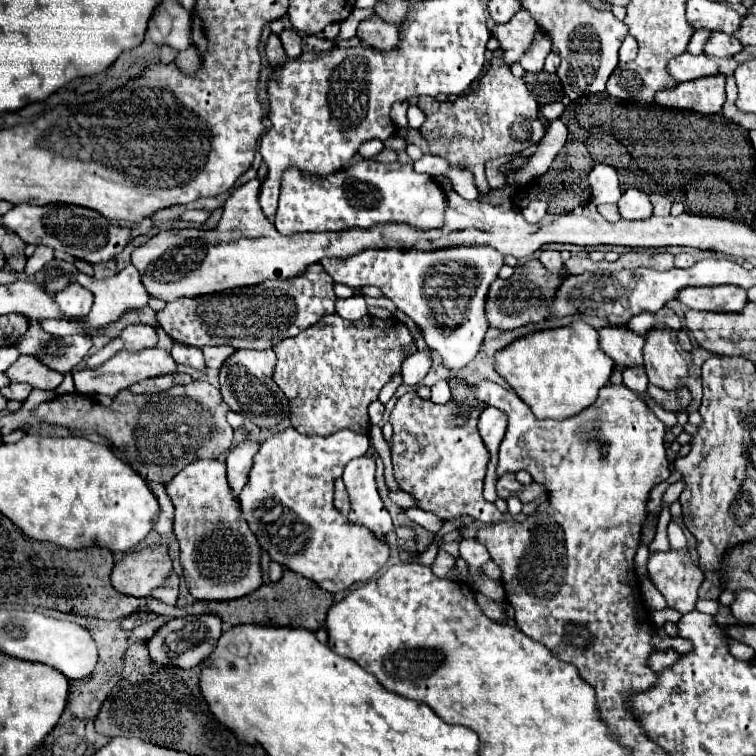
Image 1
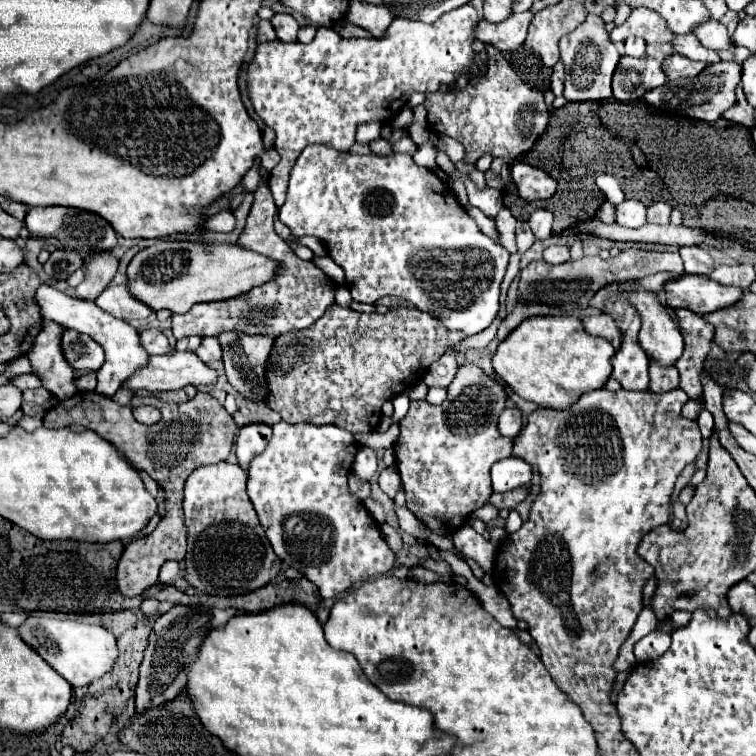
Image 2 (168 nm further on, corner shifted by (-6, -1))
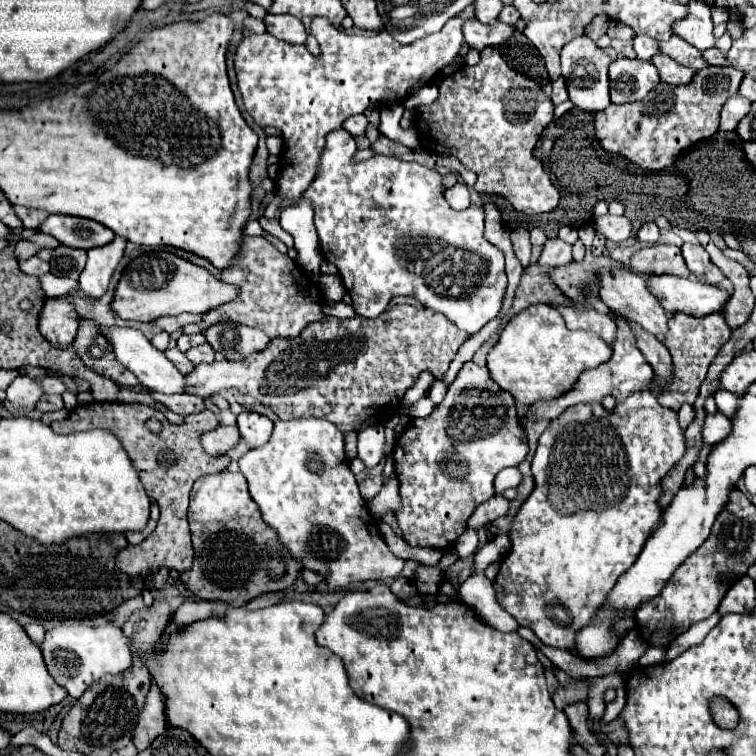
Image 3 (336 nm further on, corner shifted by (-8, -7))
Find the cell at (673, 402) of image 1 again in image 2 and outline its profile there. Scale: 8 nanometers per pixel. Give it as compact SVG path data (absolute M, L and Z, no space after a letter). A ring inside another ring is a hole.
M650 359L650 387L648 387L650 391L654 391L654 393L666 393L666 391L676 389L678 383L680 383L678 369L674 365L664 367L658 361Z

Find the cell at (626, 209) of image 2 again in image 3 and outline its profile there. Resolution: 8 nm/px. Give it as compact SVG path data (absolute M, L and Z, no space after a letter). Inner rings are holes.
M604 215L594 219L594 227L604 233L606 239L612 241L626 241L636 237L632 229L632 221L626 215Z

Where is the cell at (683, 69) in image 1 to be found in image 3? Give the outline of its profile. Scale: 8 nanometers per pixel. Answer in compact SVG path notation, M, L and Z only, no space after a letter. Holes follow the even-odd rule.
M656 53L652 57L652 63L658 67L660 71L660 81L664 83L672 83L672 85L682 85L682 83L688 83L692 81L694 77L694 69L688 69L680 63L676 63L672 57L668 55L662 55L662 53Z

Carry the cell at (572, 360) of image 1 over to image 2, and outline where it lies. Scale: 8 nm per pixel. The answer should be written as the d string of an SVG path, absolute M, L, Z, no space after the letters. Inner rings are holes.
M536 315L522 321L514 331L510 331L510 335L498 345L492 357L492 365L496 375L522 399L534 401L536 405L542 405L542 407L566 409L574 405L574 401L578 401L582 393L604 387L604 383L608 381L612 373L612 363L610 363L612 355L614 355L614 347L602 337L586 335L586 331L582 331L580 319L564 317L564 315L558 315L558 317Z

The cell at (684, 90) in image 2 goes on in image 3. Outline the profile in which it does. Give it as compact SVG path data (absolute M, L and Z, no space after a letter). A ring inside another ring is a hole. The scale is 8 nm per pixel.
M708 65L700 69L688 85L660 83L642 101L610 105L604 111L596 111L596 135L606 151L628 157L642 169L662 171L674 163L682 149L718 131L720 109L726 99L738 91L742 77L744 73L740 69Z

